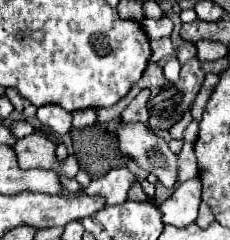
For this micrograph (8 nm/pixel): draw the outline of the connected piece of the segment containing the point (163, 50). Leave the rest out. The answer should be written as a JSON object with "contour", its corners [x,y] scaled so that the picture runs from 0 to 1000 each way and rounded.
{"contour":[[[739,154],[652,171],[652,254],[687,263],[700,246],[730,238],[757,217],[757,183]]]}

